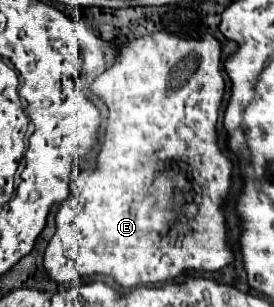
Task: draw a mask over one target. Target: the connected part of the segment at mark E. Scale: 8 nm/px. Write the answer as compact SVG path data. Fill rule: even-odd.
M170 33L146 35L120 49L116 63L108 71L104 71L104 77L98 77L92 83L92 89L104 97L110 109L108 127L110 137L116 139L114 145L124 147L122 151L126 151L128 147L128 153L124 157L98 157L96 169L90 173L82 191L62 201L56 215L56 233L48 241L44 253L44 267L50 279L54 279L56 283L78 285L84 277L112 275L114 281L122 287L138 287L170 281L182 271L216 271L218 267L228 265L232 261L232 255L228 253L226 245L224 217L220 205L222 197L230 189L230 161L220 153L216 145L216 119L224 93L224 79L220 75L220 43L210 35L204 35L198 41L182 39ZM174 161L192 171L192 195L184 199L184 205L198 205L196 217L184 215L184 223L188 223L188 235L184 235L184 239L180 239L180 235L168 235L168 231L162 231L164 223L176 221L158 221L160 217L154 211L152 199L152 193L156 191L156 171L162 171L164 165L170 165Z

